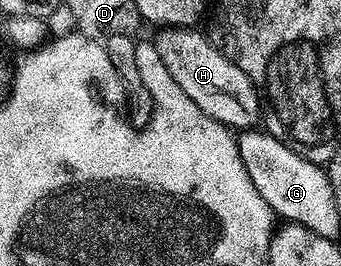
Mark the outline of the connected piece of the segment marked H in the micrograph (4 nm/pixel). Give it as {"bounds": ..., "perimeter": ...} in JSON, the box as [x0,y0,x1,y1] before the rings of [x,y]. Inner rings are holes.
{"bounds":[154,27,262,129],"perimeter":[[[164,27],[154,36],[156,52],[166,65],[166,73],[178,81],[182,93],[214,121],[229,129],[252,129],[262,119],[262,100],[250,77],[213,45],[211,38],[192,27]]]}

